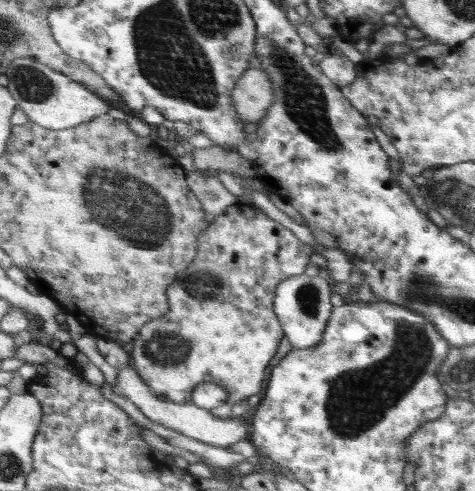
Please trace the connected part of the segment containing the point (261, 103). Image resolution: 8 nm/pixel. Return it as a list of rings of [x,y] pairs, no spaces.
[[[260,68],[246,69],[235,82],[231,97],[234,110],[244,124],[259,121],[274,103],[268,74]]]

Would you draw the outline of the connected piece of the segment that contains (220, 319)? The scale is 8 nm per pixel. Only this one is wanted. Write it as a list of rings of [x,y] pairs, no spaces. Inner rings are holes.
[[[238,200],[236,204],[229,206],[220,216],[215,217],[214,221],[209,223],[203,232],[198,233],[198,251],[196,251],[194,259],[190,261],[190,265],[188,265],[186,269],[178,272],[174,282],[166,287],[166,296],[168,296],[169,302],[168,311],[166,311],[162,317],[150,320],[149,323],[146,323],[127,346],[131,363],[136,368],[136,372],[138,372],[142,378],[146,379],[155,394],[162,399],[171,400],[175,403],[190,401],[192,398],[192,390],[194,390],[198,384],[204,384],[204,382],[218,384],[220,388],[224,388],[224,392],[228,394],[228,399],[226,399],[224,405],[210,410],[212,414],[222,418],[242,416],[242,414],[247,411],[246,402],[244,402],[244,400],[248,400],[250,396],[254,396],[254,394],[258,394],[258,392],[262,390],[264,372],[266,372],[270,360],[274,358],[274,354],[276,354],[278,346],[280,346],[280,341],[284,337],[281,324],[273,311],[276,287],[282,280],[286,280],[286,278],[290,278],[290,276],[304,274],[312,254],[312,247],[310,247],[310,245],[300,241],[298,236],[282,228],[281,224],[270,219],[270,216],[266,215],[266,212],[262,211],[262,208],[256,207],[254,203]]]

